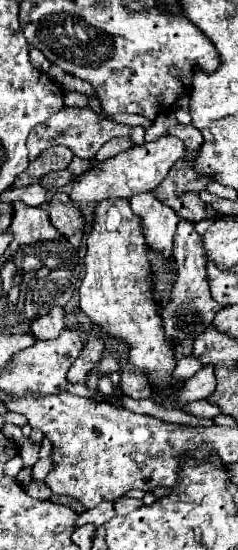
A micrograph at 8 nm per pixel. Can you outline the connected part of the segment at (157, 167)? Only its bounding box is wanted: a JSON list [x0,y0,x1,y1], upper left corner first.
[70,136,186,206]

